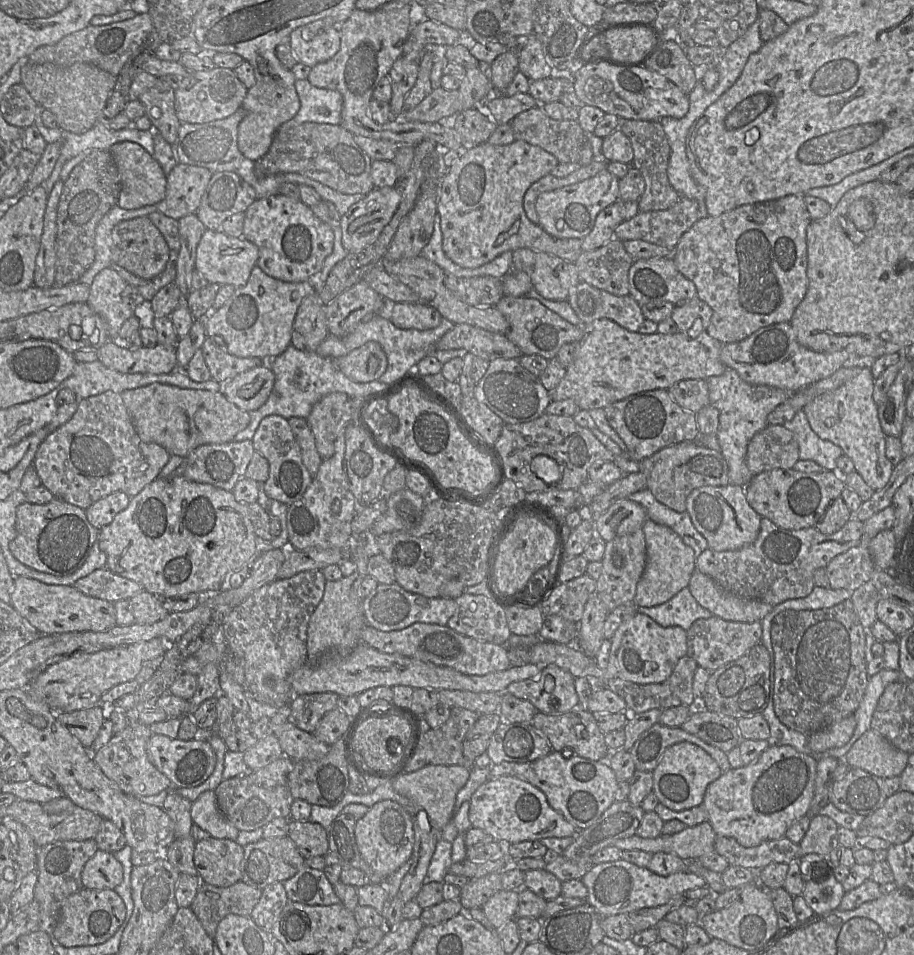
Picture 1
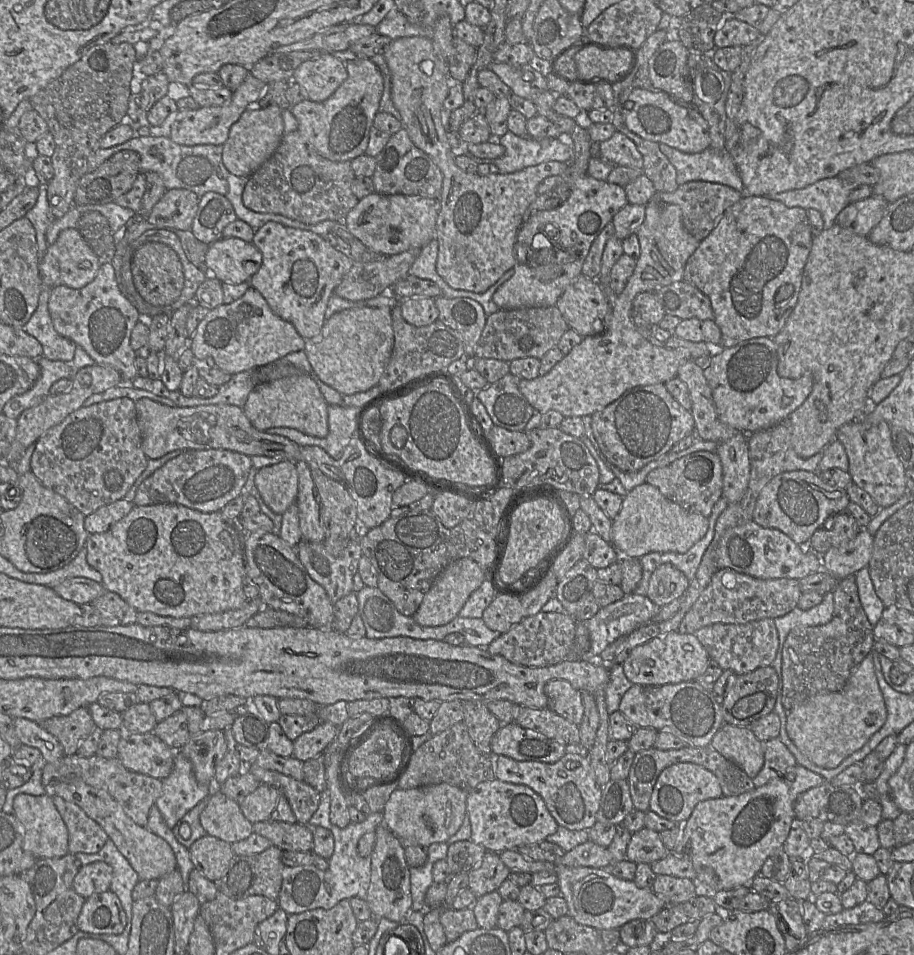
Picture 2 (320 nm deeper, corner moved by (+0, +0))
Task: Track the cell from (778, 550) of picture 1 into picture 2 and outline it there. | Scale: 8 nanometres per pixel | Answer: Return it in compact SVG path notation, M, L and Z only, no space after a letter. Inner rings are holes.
M730 568L718 569L681 621L677 631L695 634L697 630L712 624L744 624L782 617L797 607L801 595L799 580L759 579Z

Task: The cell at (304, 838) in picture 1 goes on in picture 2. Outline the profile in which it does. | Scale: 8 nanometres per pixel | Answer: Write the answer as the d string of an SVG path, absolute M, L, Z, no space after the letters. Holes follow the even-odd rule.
M267 820L254 823L253 832L268 838L282 851L313 851L313 833L308 824Z

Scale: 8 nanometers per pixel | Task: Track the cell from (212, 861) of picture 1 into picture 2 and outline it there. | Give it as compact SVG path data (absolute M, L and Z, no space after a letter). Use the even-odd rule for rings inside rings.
M210 835L196 840L189 854L194 869L215 883L227 873L235 857L230 843Z

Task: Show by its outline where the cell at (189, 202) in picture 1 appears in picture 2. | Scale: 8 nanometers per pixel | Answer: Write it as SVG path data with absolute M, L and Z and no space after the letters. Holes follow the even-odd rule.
M187 189L167 190L147 220L157 229L191 230L200 199L200 196Z

